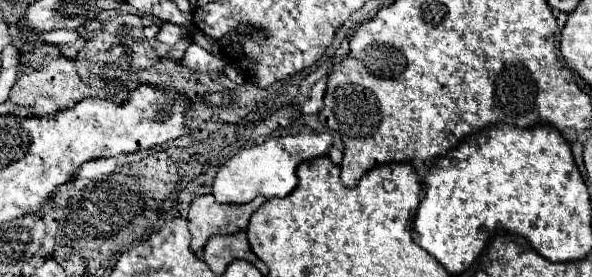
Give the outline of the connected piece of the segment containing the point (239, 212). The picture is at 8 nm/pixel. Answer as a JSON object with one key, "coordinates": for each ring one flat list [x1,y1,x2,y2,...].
{"coordinates":[[212,194,194,198,188,212,188,230,192,234,190,250,200,252,216,234,236,234,244,230,250,222,252,212,256,212,264,200,264,196,258,196,250,204,232,206,218,204]]}

